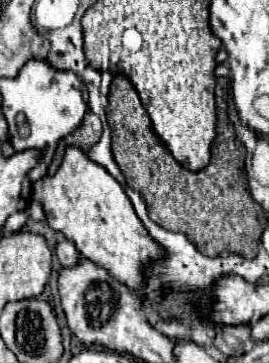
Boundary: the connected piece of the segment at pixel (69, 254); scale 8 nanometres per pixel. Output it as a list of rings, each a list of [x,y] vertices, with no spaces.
[[[67,239],[57,241],[57,245],[55,245],[55,257],[59,259],[59,263],[63,267],[71,267],[71,265],[75,265],[79,261],[79,253],[77,253],[75,245],[71,241],[67,241]]]

